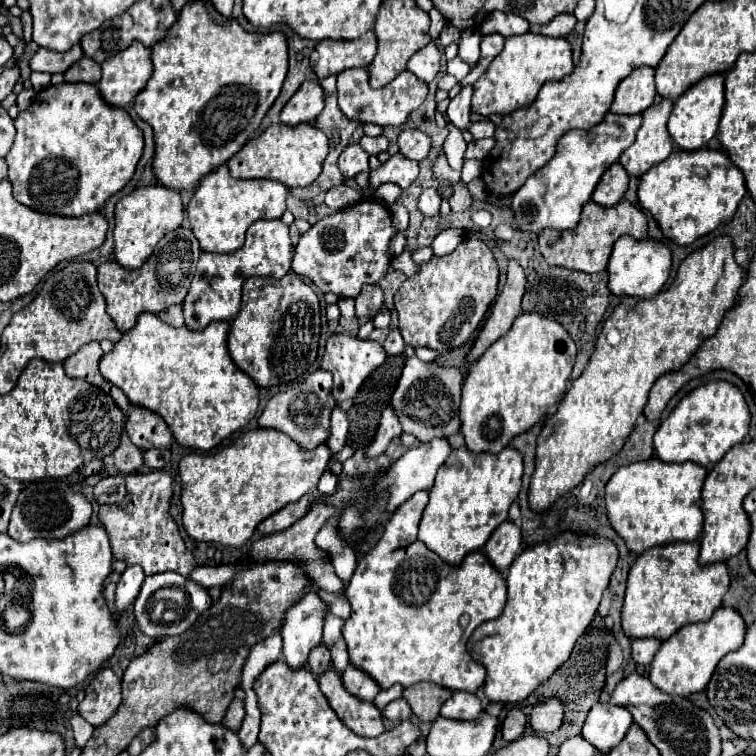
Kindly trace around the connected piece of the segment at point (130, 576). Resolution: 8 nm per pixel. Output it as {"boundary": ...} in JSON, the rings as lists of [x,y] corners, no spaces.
{"boundary":[[[134,564],[134,566],[128,566],[124,572],[122,572],[122,578],[118,582],[118,588],[116,588],[116,612],[120,614],[122,610],[126,610],[138,596],[140,588],[142,588],[142,582],[144,582],[146,574],[142,570],[140,564]]]}

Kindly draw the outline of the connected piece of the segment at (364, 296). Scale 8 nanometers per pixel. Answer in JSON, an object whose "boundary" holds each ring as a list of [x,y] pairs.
{"boundary":[[[368,284],[366,288],[362,288],[362,292],[356,296],[356,316],[364,318],[370,316],[374,318],[380,308],[384,304],[384,292],[380,290],[380,286],[372,286]]]}

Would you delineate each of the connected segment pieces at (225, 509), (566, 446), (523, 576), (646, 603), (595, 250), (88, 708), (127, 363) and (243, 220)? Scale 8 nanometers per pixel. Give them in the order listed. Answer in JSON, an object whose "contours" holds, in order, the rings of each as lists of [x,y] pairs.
{"contours":[[[[248,430],[238,436],[232,444],[224,446],[214,454],[186,454],[180,460],[180,480],[182,480],[182,524],[188,536],[196,542],[216,542],[222,546],[242,546],[246,544],[256,526],[284,508],[290,502],[300,500],[306,492],[314,492],[320,476],[330,460],[328,446],[318,446],[312,452],[302,452],[286,434],[278,430]]],[[[720,236],[702,250],[696,250],[688,258],[684,258],[668,290],[658,292],[650,300],[624,298],[620,302],[620,306],[604,322],[586,370],[578,380],[572,380],[556,414],[544,422],[544,428],[538,436],[536,470],[532,474],[532,484],[528,492],[528,502],[534,512],[546,512],[560,496],[580,486],[590,470],[594,470],[598,464],[604,464],[622,450],[624,442],[634,430],[638,416],[644,410],[644,404],[648,402],[648,392],[652,384],[658,380],[658,376],[680,370],[700,348],[702,340],[716,332],[724,312],[734,306],[742,282],[744,272],[734,260],[732,242],[730,238]]],[[[566,532],[566,536],[558,536],[558,540],[552,540],[550,544],[538,544],[538,548],[530,548],[526,552],[522,552],[510,566],[508,570],[508,578],[506,578],[506,588],[508,588],[508,600],[506,600],[506,608],[502,612],[500,618],[496,620],[488,620],[484,624],[480,624],[474,634],[470,636],[468,640],[468,652],[470,656],[474,656],[474,660],[478,664],[482,664],[486,668],[486,684],[484,684],[484,694],[490,702],[522,702],[526,700],[542,682],[546,682],[572,654],[572,648],[576,644],[576,640],[584,634],[584,630],[590,626],[592,618],[596,616],[596,610],[598,610],[598,604],[600,604],[600,598],[602,598],[602,592],[608,588],[608,582],[610,582],[610,574],[614,572],[616,568],[616,562],[618,562],[618,552],[614,548],[614,544],[610,544],[610,540],[594,540],[592,536],[570,536],[570,532]]],[[[674,542],[668,546],[654,546],[638,556],[634,566],[630,568],[626,582],[626,596],[622,606],[622,630],[628,638],[656,638],[666,640],[674,632],[678,632],[686,624],[708,620],[714,610],[722,604],[722,596],[730,584],[728,568],[724,562],[716,562],[710,566],[698,564],[698,544],[696,542]]],[[[622,200],[620,204],[610,208],[600,206],[596,202],[588,202],[582,210],[582,220],[574,232],[554,232],[554,230],[540,232],[538,244],[540,244],[540,252],[544,260],[550,266],[562,266],[562,268],[580,270],[586,274],[596,274],[606,268],[612,246],[620,236],[628,234],[636,240],[642,240],[646,238],[646,230],[648,230],[648,222],[642,208],[630,204],[628,200]]],[[[102,668],[86,688],[86,698],[80,702],[80,716],[94,728],[102,726],[118,710],[122,700],[120,678],[110,670]]],[[[142,312],[136,326],[114,344],[112,352],[104,354],[104,358],[100,360],[100,372],[110,384],[122,388],[130,404],[160,414],[170,426],[170,432],[178,444],[202,452],[212,450],[232,432],[246,426],[258,410],[258,386],[232,362],[228,354],[228,328],[228,322],[214,322],[204,332],[190,332],[186,326],[172,328],[156,314]]],[[[222,164],[200,180],[190,200],[188,218],[192,232],[204,252],[234,252],[244,244],[250,224],[262,218],[282,218],[286,212],[286,194],[288,188],[278,180],[236,180],[230,176],[228,166]]]]}

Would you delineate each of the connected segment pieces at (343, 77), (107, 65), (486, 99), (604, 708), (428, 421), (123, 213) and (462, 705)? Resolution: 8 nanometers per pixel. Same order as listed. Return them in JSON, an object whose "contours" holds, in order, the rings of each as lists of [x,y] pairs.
{"contours":[[[[352,68],[338,74],[338,106],[344,116],[352,120],[360,120],[362,124],[378,124],[378,126],[402,126],[412,110],[416,110],[428,94],[428,86],[422,84],[412,72],[404,70],[384,88],[370,88],[366,68]]],[[[134,42],[126,52],[120,52],[102,64],[102,80],[98,82],[100,96],[110,106],[126,108],[126,104],[130,104],[146,86],[150,74],[150,50]]],[[[526,32],[522,36],[514,36],[506,40],[504,50],[492,60],[492,64],[486,68],[486,72],[474,82],[474,94],[472,94],[472,112],[480,116],[490,114],[510,114],[522,106],[530,106],[544,86],[544,82],[550,80],[562,80],[568,76],[574,68],[572,62],[572,50],[566,38],[550,38]]],[[[598,702],[588,712],[588,718],[586,718],[584,728],[582,728],[582,736],[586,740],[590,740],[590,744],[598,752],[606,754],[616,744],[622,742],[630,724],[632,724],[632,716],[626,708],[614,706],[608,702],[606,704]]],[[[412,356],[406,358],[398,386],[390,398],[390,406],[396,412],[404,432],[414,434],[420,442],[430,442],[432,438],[444,438],[460,432],[460,388],[464,374],[458,368],[442,368],[434,362],[422,362]]],[[[160,184],[136,188],[116,204],[116,228],[114,228],[114,260],[128,270],[140,268],[152,254],[154,246],[182,224],[182,200],[176,190],[164,188]]],[[[454,692],[442,706],[440,716],[454,720],[474,720],[482,712],[480,700],[470,692]]]]}

